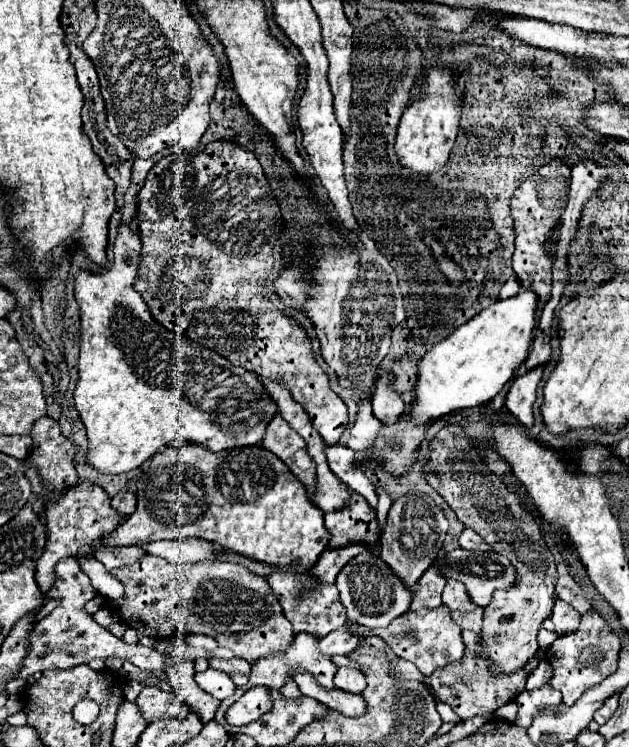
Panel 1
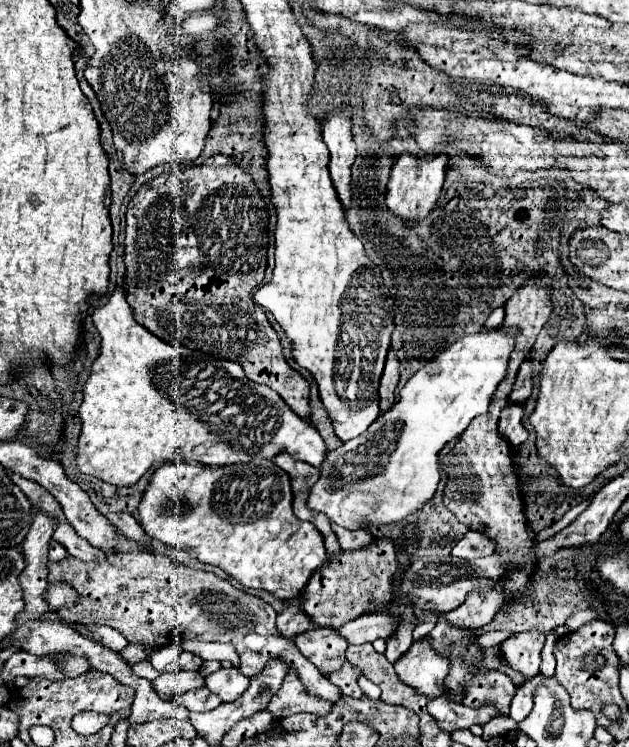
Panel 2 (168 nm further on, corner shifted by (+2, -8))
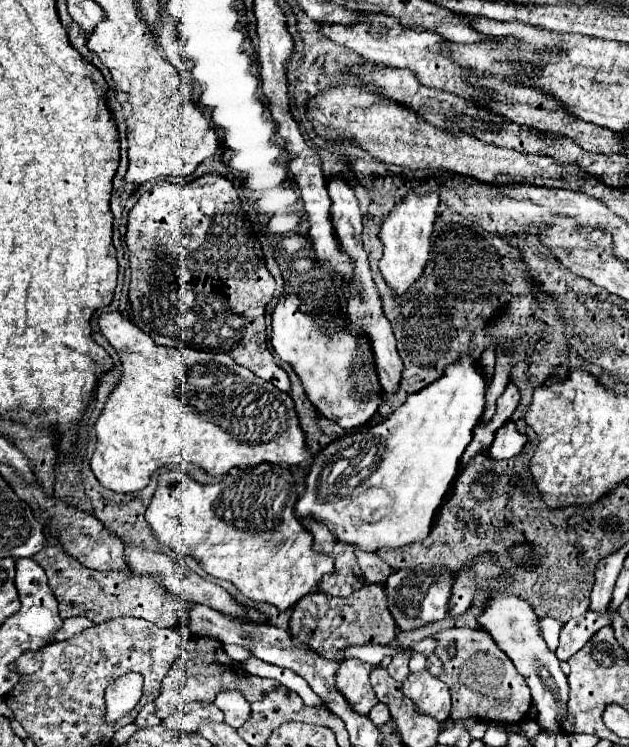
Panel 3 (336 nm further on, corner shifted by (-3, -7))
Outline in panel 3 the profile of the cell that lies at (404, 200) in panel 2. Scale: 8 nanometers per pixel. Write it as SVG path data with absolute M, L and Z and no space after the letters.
M429 193L425 197L409 195L401 203L397 203L385 217L385 223L379 233L379 239L383 241L383 257L379 261L379 271L397 297L403 297L409 291L409 287L423 275L423 269L429 259L437 209L439 209L437 193Z

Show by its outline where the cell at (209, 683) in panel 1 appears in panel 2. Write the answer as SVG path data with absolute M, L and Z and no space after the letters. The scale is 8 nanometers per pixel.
M206 686L182 694L180 696L180 702L188 710L192 710L192 712L208 712L208 710L214 710L214 708L218 708L222 704L222 700L218 698L218 694L206 690Z

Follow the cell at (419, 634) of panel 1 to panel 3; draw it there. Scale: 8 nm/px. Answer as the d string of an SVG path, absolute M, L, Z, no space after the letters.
M427 671L411 673L403 683L403 693L415 703L419 713L427 713L439 723L449 719L449 711L451 711L449 687L431 673Z

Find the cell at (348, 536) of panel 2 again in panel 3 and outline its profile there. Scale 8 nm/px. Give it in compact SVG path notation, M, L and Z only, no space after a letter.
M355 549L355 555L357 555L365 581L375 583L375 585L385 585L387 577L391 575L391 567L377 553L365 553L365 551Z

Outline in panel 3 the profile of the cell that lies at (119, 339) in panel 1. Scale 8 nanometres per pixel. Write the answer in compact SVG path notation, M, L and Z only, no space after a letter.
M121 313L103 315L99 327L123 365L123 377L95 423L97 449L91 457L91 469L103 487L115 493L135 493L147 487L157 469L185 463L193 463L209 475L225 475L231 467L259 463L299 465L311 459L305 449L305 433L297 423L293 399L249 369L235 365L227 353L157 347L147 333Z

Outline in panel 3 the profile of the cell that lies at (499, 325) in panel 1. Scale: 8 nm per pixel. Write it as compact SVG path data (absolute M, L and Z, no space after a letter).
M463 357L459 363L449 365L441 379L409 395L407 401L395 413L381 419L379 425L329 443L315 455L315 463L309 467L305 491L295 505L297 519L309 517L323 523L337 541L355 545L363 551L391 551L423 541L431 531L437 507L449 491L451 481L457 477L459 459L473 437L473 427L483 415L485 389L487 381L481 375L481 367L475 365L471 357Z

